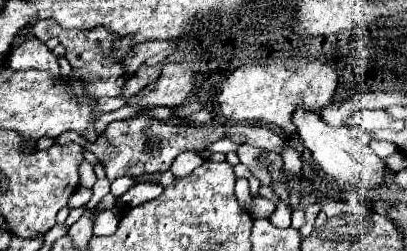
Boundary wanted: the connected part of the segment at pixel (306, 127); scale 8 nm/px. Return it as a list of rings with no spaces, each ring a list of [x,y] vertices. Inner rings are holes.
[[[297,106],[297,110],[293,112],[293,124],[297,126],[297,132],[299,132],[303,144],[307,146],[307,150],[311,152],[315,164],[327,176],[331,176],[341,188],[359,186],[359,188],[371,190],[371,188],[379,188],[383,184],[385,162],[375,152],[369,150],[363,136],[359,136],[359,134],[363,134],[359,128],[353,128],[353,126],[331,128],[321,120],[321,116],[315,110],[301,110],[301,106]]]

